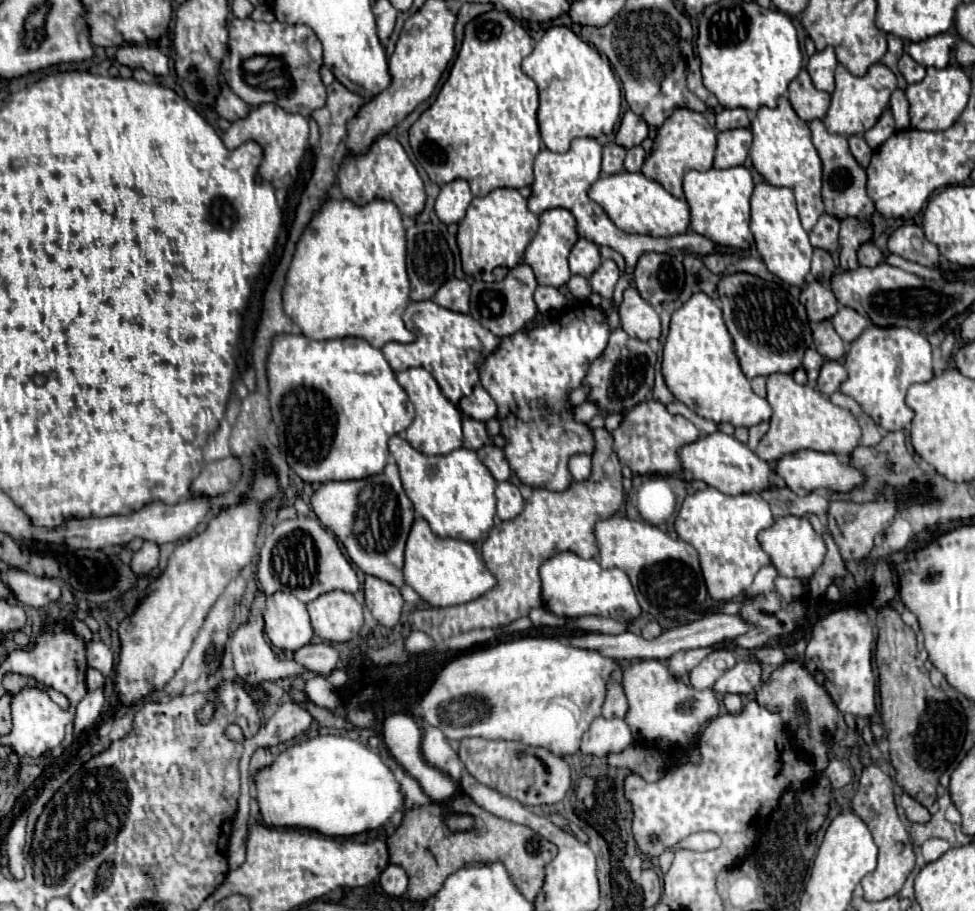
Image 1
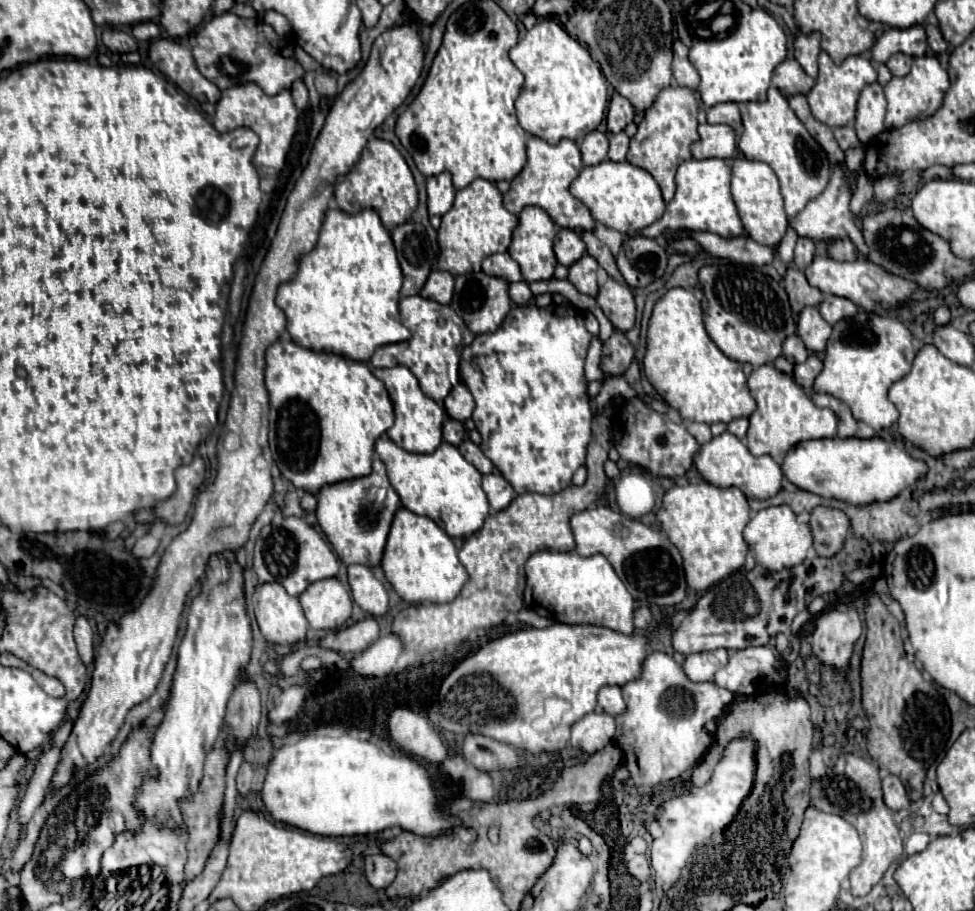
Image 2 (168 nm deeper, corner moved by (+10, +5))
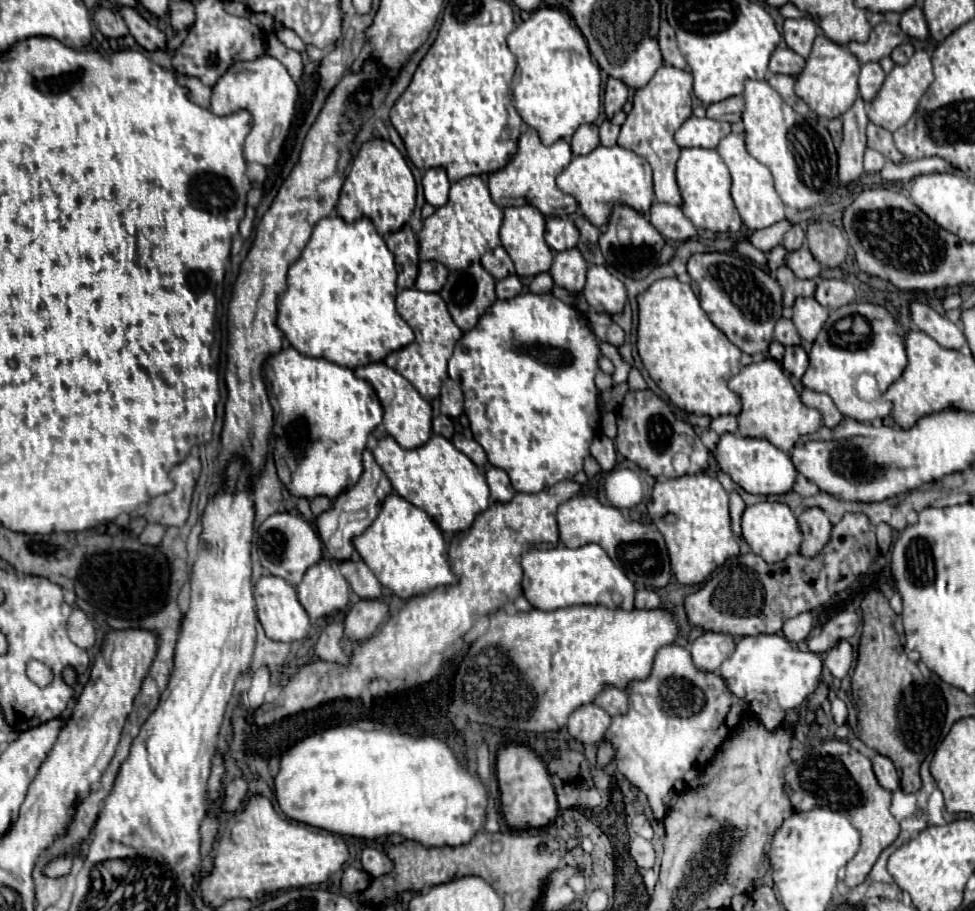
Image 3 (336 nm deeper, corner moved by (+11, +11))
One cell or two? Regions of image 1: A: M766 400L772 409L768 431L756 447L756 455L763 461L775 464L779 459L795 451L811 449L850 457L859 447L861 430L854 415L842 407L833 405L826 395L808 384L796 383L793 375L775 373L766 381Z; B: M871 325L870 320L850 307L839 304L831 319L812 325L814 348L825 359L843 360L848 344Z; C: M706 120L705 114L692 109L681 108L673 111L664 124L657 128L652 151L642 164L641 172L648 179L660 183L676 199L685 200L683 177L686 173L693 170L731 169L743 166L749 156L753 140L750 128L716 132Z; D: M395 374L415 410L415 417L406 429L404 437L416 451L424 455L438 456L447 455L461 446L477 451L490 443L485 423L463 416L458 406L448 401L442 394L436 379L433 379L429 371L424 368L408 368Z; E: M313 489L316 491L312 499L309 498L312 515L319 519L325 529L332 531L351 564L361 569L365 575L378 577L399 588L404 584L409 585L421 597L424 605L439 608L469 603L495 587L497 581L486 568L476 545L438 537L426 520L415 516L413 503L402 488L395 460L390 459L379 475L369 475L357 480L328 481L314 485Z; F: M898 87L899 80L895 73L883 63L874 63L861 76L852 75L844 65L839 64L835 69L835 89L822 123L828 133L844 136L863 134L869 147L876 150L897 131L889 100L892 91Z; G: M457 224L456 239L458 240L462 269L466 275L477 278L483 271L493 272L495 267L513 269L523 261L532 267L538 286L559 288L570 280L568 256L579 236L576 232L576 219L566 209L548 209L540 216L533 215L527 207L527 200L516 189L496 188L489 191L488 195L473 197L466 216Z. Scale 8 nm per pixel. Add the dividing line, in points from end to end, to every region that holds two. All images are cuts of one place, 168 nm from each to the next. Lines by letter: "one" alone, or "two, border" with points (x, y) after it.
A: one
B: two, border (831, 319), (835, 332), (847, 345)
C: two, border (717, 132), (712, 161), (713, 167)
D: two, border (463, 416), (461, 419), (462, 445)
E: two, border (415, 516), (407, 533), (403, 551), (402, 578), (404, 583)
F: two, border (888, 108), (879, 115), (874, 124), (863, 134)
G: two, border (539, 216), (538, 228), (523, 250), (522, 260)

